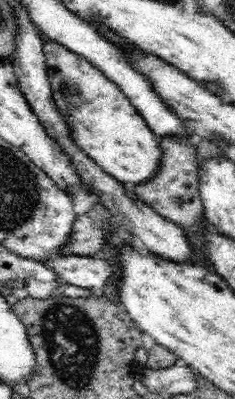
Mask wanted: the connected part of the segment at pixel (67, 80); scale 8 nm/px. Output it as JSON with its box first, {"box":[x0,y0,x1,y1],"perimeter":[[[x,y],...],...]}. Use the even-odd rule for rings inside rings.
{"box":[43,39,162,187],"perimeter":[[[44,39],[43,50],[54,103],[76,145],[120,183],[135,187],[156,176],[162,163],[159,139],[118,85],[83,55],[59,43]]]}

